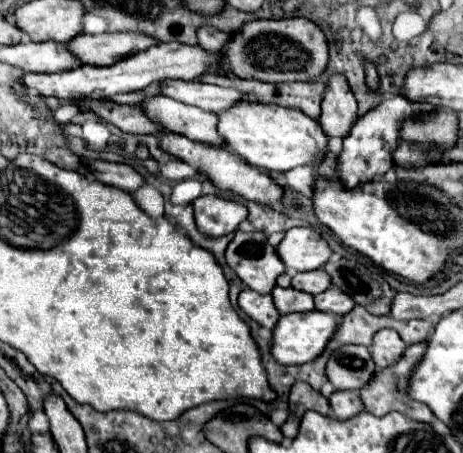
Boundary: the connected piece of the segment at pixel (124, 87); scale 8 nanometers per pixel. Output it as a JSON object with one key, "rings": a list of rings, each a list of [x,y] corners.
{"rings":[[[165,42],[157,44],[151,50],[139,52],[135,56],[127,56],[111,66],[81,66],[77,70],[65,70],[55,74],[25,74],[23,82],[27,88],[37,90],[43,96],[55,96],[59,100],[79,100],[79,98],[111,98],[115,94],[137,92],[149,86],[151,82],[179,78],[179,80],[195,80],[203,72],[217,72],[219,54],[209,54],[201,46],[181,46],[179,42]]]}

